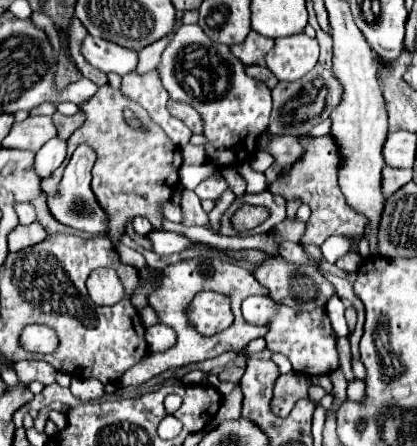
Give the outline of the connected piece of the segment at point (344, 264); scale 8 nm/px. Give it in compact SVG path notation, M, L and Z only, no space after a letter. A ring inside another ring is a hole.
M347 253L347 255L343 255L341 259L337 259L337 263L335 263L335 265L337 265L339 269L343 269L343 271L351 273L351 271L357 271L359 263L361 263L361 257L359 257L357 253Z

